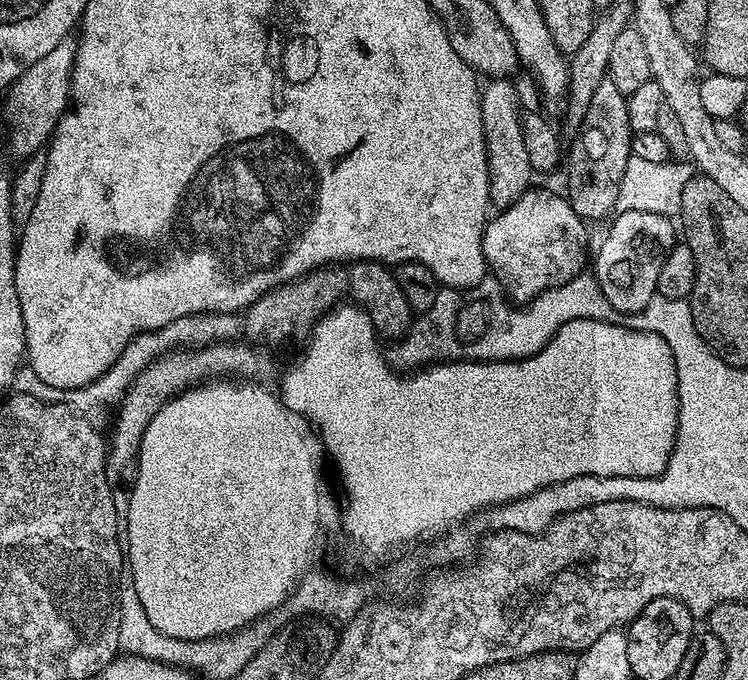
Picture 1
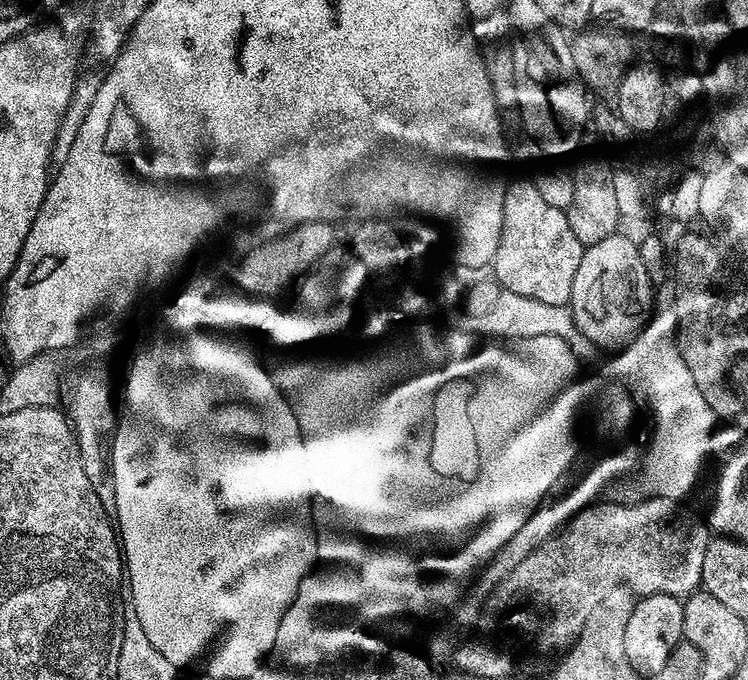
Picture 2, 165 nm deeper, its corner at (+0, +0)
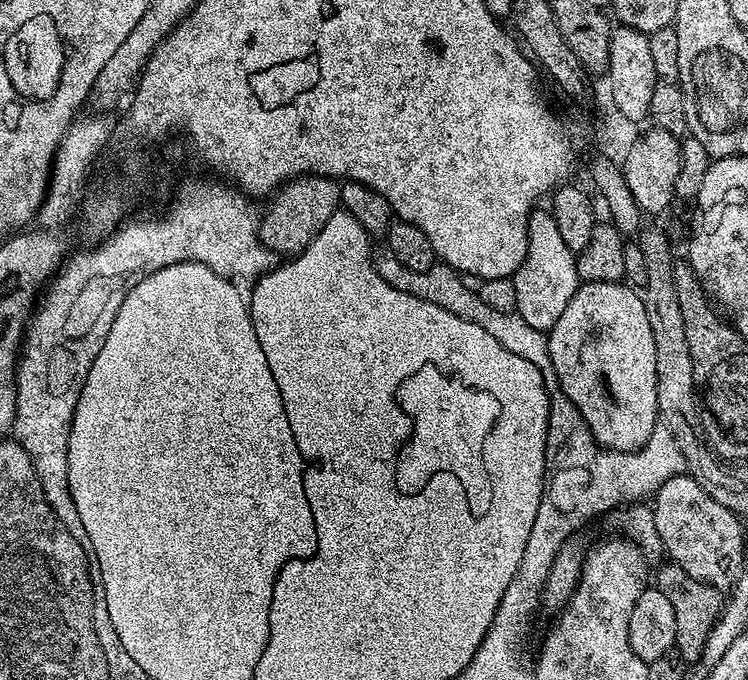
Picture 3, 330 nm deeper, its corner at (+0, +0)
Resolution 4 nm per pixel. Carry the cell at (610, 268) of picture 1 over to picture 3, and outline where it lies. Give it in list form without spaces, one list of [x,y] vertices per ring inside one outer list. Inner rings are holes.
[[[624,282],[585,284],[570,298],[562,318],[547,333],[551,375],[556,376],[559,391],[570,398],[590,434],[601,448],[610,452],[635,452],[643,448],[652,431],[658,427],[658,378],[654,370],[654,333],[646,318],[644,297]]]

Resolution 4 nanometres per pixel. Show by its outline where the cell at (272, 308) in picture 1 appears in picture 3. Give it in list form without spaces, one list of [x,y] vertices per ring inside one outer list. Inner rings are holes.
[[[301,176],[289,180],[271,200],[268,213],[265,211],[260,218],[260,240],[280,258],[291,258],[310,246],[312,239],[341,207],[340,184],[331,176]]]

